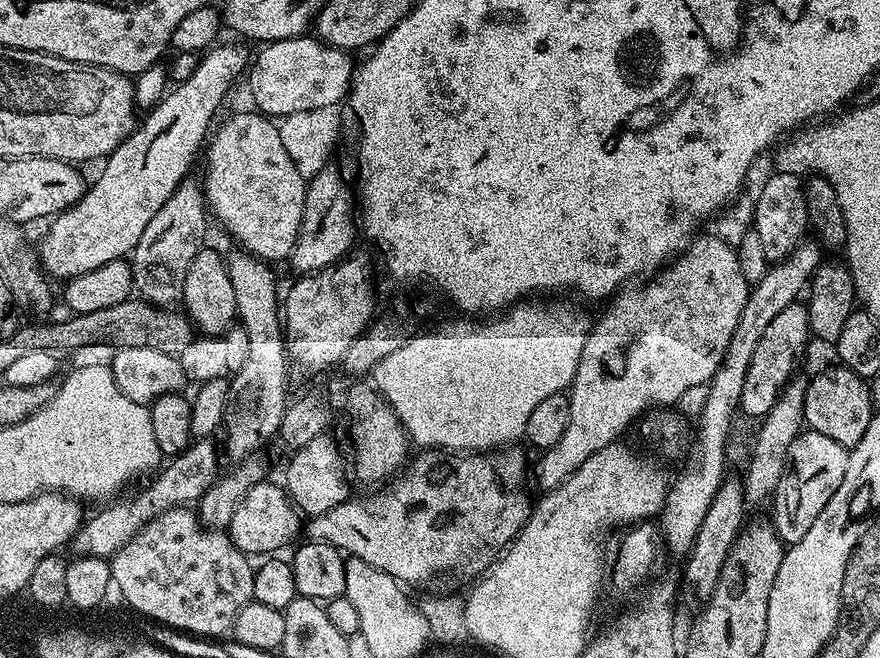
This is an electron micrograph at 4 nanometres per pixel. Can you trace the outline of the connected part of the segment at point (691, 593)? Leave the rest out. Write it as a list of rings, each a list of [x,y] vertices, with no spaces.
[[[726,478],[718,494],[714,494],[714,502],[710,502],[710,510],[706,510],[706,518],[702,518],[702,526],[698,526],[694,546],[683,561],[684,573],[678,576],[678,600],[683,607],[685,604],[686,607],[692,608],[691,610],[703,608],[714,594],[714,586],[718,586],[722,566],[736,541],[736,535],[746,524],[743,486],[743,479]]]

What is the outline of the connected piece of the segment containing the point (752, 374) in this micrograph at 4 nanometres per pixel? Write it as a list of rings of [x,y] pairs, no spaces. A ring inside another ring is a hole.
[[[797,302],[786,306],[770,326],[766,326],[766,334],[762,334],[762,342],[758,342],[758,350],[754,350],[754,358],[750,358],[750,370],[746,374],[746,384],[742,386],[742,398],[739,411],[748,416],[763,418],[776,400],[780,392],[788,385],[796,371],[796,359],[804,352],[810,341],[808,331],[808,309]]]

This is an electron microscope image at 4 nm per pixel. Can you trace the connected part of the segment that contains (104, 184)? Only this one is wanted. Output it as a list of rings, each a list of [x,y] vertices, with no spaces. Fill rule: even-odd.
[[[222,44],[200,56],[198,70],[186,82],[176,84],[107,156],[100,177],[87,185],[84,197],[76,204],[69,204],[65,212],[49,223],[52,225],[45,230],[38,246],[39,259],[49,277],[70,281],[106,263],[125,259],[138,246],[138,238],[142,238],[142,230],[146,230],[150,218],[166,206],[166,198],[191,173],[188,171],[192,159],[199,152],[201,155],[228,87],[249,67],[250,52],[248,56],[244,48]]]

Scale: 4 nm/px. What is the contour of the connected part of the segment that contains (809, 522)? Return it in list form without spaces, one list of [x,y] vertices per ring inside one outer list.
[[[811,430],[800,431],[790,443],[784,473],[770,504],[770,522],[785,545],[802,542],[802,538],[806,538],[806,530],[810,530],[810,526],[814,526],[814,521],[818,519],[818,514],[826,510],[826,502],[834,498],[834,490],[838,490],[838,486],[842,486],[842,478],[846,478],[848,454],[849,449],[834,442],[834,438],[826,438],[826,434]]]

